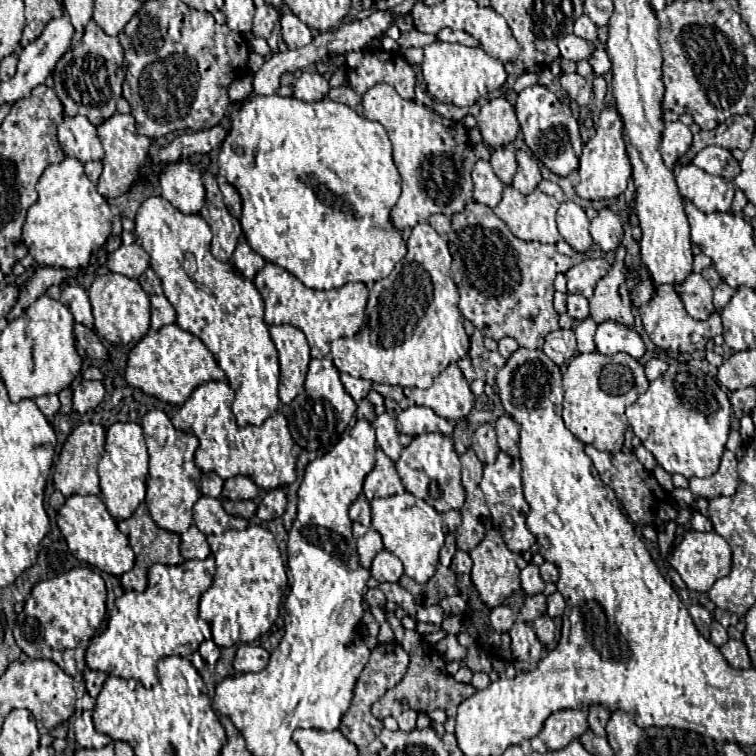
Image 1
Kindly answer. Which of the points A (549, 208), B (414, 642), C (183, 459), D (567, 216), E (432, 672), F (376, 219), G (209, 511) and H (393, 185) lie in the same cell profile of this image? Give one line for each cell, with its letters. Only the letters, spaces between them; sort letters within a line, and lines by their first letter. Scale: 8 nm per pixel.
A
B E
C
D
F H
G

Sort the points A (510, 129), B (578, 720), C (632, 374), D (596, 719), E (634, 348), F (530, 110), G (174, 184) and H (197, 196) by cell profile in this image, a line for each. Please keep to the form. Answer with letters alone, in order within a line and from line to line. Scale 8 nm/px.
A
B
C
D
E
F
G H

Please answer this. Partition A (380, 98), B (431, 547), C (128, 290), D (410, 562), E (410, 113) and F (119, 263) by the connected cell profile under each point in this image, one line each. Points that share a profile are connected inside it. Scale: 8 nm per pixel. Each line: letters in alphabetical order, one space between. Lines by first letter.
A E
B D
C
F

